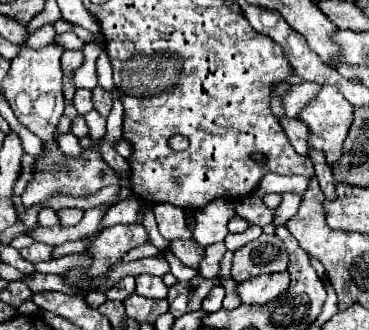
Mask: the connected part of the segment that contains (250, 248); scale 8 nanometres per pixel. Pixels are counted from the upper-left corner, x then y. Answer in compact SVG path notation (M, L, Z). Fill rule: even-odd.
M262 233L256 241L234 253L232 277L244 281L264 273L280 273L288 269L288 251L276 235Z

